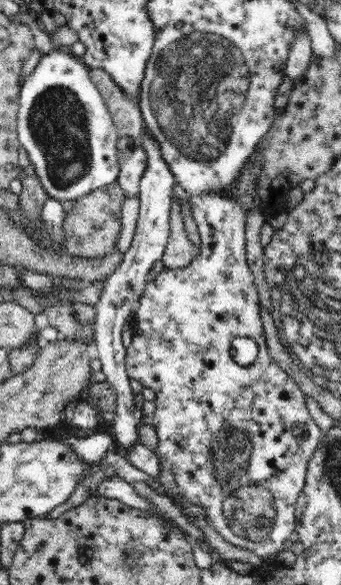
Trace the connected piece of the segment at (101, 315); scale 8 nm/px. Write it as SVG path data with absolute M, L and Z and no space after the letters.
M144 129L142 134L143 147L147 156L146 172L139 184L139 216L135 228L132 245L123 255L123 261L105 279L105 284L101 290L99 300L96 302L93 339L101 361L101 369L106 375L106 382L111 385L117 398L115 418L112 422L112 431L116 436L116 444L121 451L125 451L138 440L138 430L136 425L140 421L148 422L146 417L142 417L142 410L134 404L134 393L130 387L130 377L125 366L126 348L122 344L122 328L126 325L128 315L138 307L140 298L145 290L146 274L152 269L152 265L158 260L162 260L166 245L170 235L170 210L172 209L172 195L176 185L176 180L170 172L168 164L162 156L160 144L150 138L148 131Z

